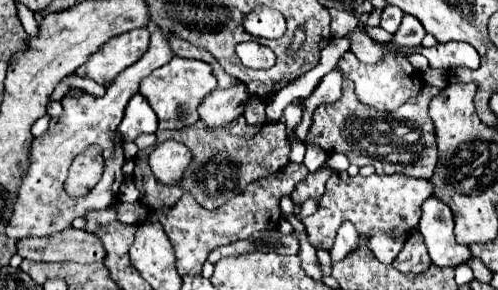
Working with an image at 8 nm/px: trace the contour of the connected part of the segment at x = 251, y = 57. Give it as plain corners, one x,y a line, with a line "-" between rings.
257,41
239,43
237,45
237,55
245,63
245,67
249,67
249,69
269,69
271,67
269,61
273,61
273,57
275,57
275,53
269,47
261,45

